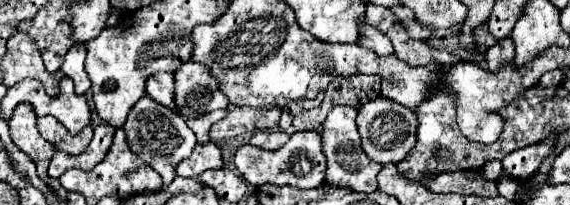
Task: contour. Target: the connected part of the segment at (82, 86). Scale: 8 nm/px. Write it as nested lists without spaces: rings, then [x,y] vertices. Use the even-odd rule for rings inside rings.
[[[77,43],[67,51],[65,63],[61,65],[61,73],[73,79],[77,95],[85,95],[89,91],[91,81],[85,73],[85,45],[83,43]]]

